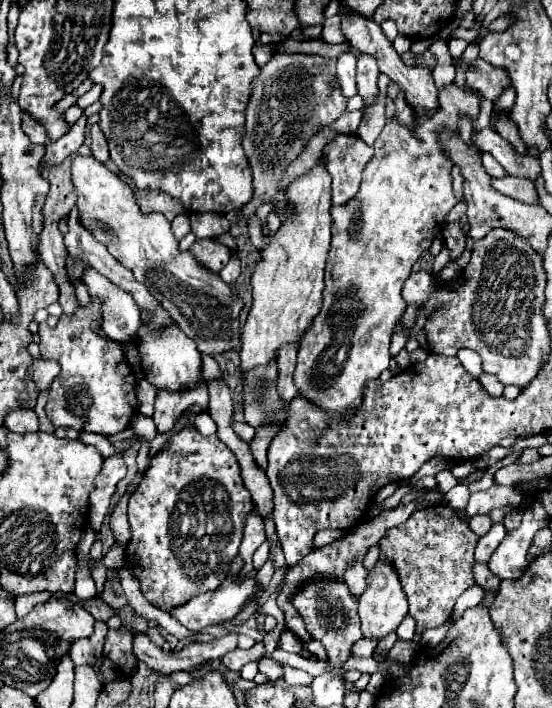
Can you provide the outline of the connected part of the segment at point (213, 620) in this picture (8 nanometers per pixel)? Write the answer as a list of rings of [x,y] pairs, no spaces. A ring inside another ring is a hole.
[[[237,555],[230,564],[228,578],[226,578],[214,592],[198,594],[196,598],[188,600],[184,606],[178,606],[176,610],[170,610],[170,614],[172,614],[182,626],[186,626],[186,628],[192,630],[192,632],[200,632],[200,630],[206,628],[206,626],[212,626],[212,624],[220,624],[220,622],[232,620],[232,618],[242,610],[242,606],[244,606],[250,598],[254,598],[254,594],[258,592],[258,584],[256,584],[254,578],[244,578],[244,580],[240,580],[240,582],[234,580],[234,576],[239,574],[243,565],[243,559]]]

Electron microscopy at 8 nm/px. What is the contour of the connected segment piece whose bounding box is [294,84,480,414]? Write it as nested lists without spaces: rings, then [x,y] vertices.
[[[456,84],[440,90],[440,110],[434,118],[416,118],[418,128],[410,130],[396,122],[388,122],[374,144],[374,156],[364,168],[364,178],[358,194],[342,206],[334,206],[332,212],[332,244],[326,260],[326,288],[320,314],[308,326],[304,342],[298,350],[298,364],[294,382],[298,392],[320,408],[332,412],[350,412],[360,406],[362,390],[368,380],[376,380],[390,362],[390,340],[394,326],[406,302],[402,298],[402,286],[412,272],[412,264],[430,248],[436,234],[446,226],[444,216],[456,206],[452,192],[452,162],[438,144],[438,126],[458,130],[460,112],[466,112],[476,120],[478,96],[472,88],[460,90]]]

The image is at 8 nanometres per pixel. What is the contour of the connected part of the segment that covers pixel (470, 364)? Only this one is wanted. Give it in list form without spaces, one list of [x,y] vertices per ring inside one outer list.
[[[462,348],[462,350],[458,352],[458,358],[460,358],[462,366],[464,366],[474,378],[476,378],[478,374],[482,374],[482,362],[480,362],[480,356],[476,356],[472,350]]]

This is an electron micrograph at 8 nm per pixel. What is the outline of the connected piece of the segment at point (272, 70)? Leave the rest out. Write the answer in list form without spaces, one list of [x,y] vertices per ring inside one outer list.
[[[274,54],[262,68],[260,76],[252,82],[252,98],[246,108],[246,136],[242,146],[254,172],[254,198],[242,206],[244,216],[254,214],[266,200],[274,200],[276,208],[286,206],[284,192],[278,190],[284,168],[304,150],[304,144],[314,134],[332,124],[346,108],[346,98],[340,88],[332,88],[328,84],[332,80],[336,80],[334,58]]]

